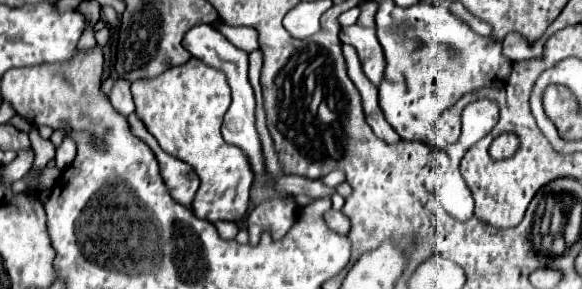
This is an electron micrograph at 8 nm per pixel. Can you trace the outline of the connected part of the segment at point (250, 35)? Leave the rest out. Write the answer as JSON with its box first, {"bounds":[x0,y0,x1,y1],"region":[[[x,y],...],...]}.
{"bounds":[219,24,259,52],"region":[[[219,24],[219,32],[223,32],[237,48],[245,52],[259,50],[259,34],[253,32],[253,28],[233,28],[227,24]]]}

